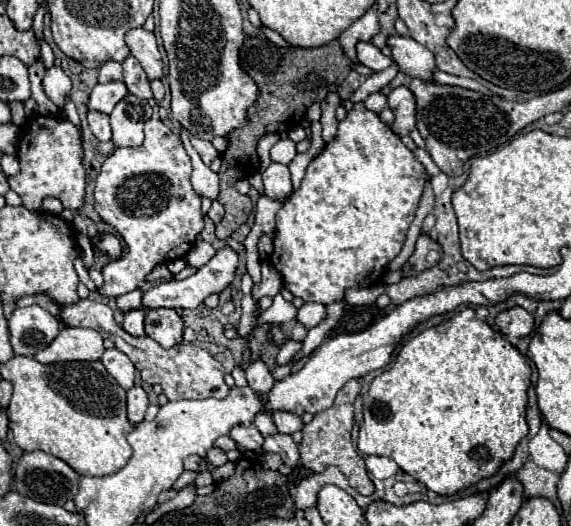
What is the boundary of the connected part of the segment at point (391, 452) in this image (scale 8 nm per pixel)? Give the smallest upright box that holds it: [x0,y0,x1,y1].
[358,307,532,495]

